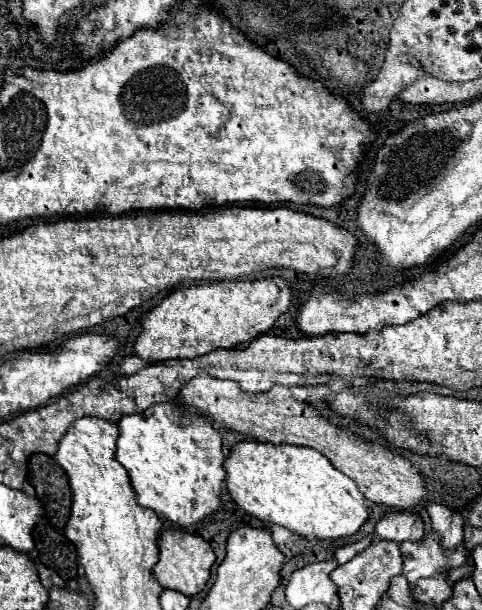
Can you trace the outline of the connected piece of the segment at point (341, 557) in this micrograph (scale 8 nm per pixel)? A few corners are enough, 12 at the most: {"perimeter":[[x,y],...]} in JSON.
{"perimeter":[[370,536],[336,550],[334,562],[346,564],[354,554],[370,546]]}

